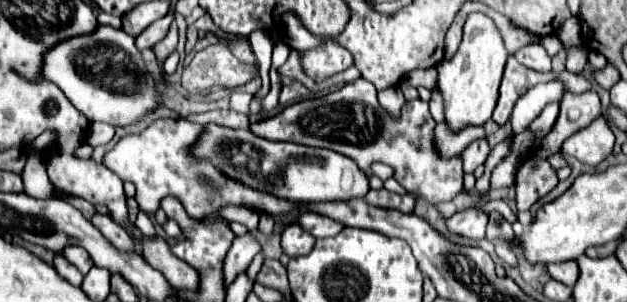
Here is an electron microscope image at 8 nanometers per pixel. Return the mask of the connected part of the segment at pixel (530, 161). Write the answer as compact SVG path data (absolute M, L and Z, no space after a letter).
M526 154L522 166L516 172L516 202L520 212L528 212L542 196L546 196L558 184L556 170L546 158Z

